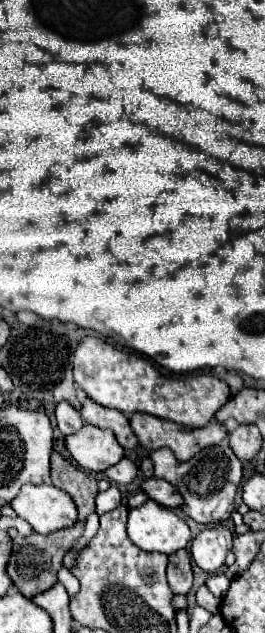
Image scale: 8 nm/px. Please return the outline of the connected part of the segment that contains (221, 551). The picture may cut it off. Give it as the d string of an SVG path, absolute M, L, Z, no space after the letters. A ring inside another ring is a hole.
M224 526L204 528L192 542L192 558L204 572L218 572L232 550L232 532Z

